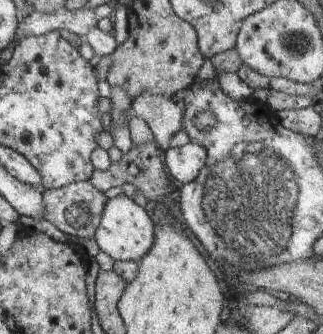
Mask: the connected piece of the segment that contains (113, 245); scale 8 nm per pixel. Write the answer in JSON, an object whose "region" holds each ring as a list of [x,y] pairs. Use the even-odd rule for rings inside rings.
{"region":[[[124,194],[108,199],[104,206],[101,222],[95,231],[99,249],[116,261],[135,261],[138,263],[149,251],[155,238],[155,225],[148,213],[132,198]]]}

